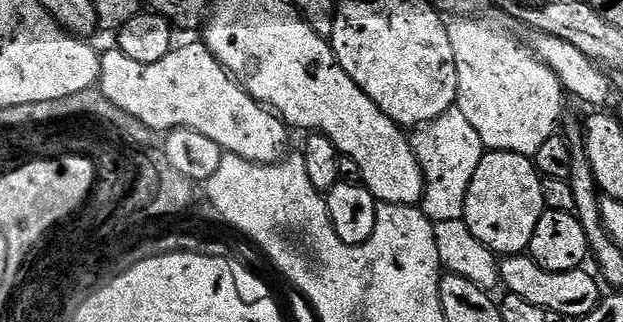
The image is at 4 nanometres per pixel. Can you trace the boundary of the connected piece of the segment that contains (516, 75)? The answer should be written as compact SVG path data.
M457 18L448 22L450 48L454 48L454 64L458 72L458 92L455 109L470 120L474 132L482 136L482 144L488 150L505 150L515 154L535 156L538 148L550 140L550 136L561 129L560 117L564 114L566 91L558 76L546 64L536 59L535 54L508 30L491 26L480 18Z

